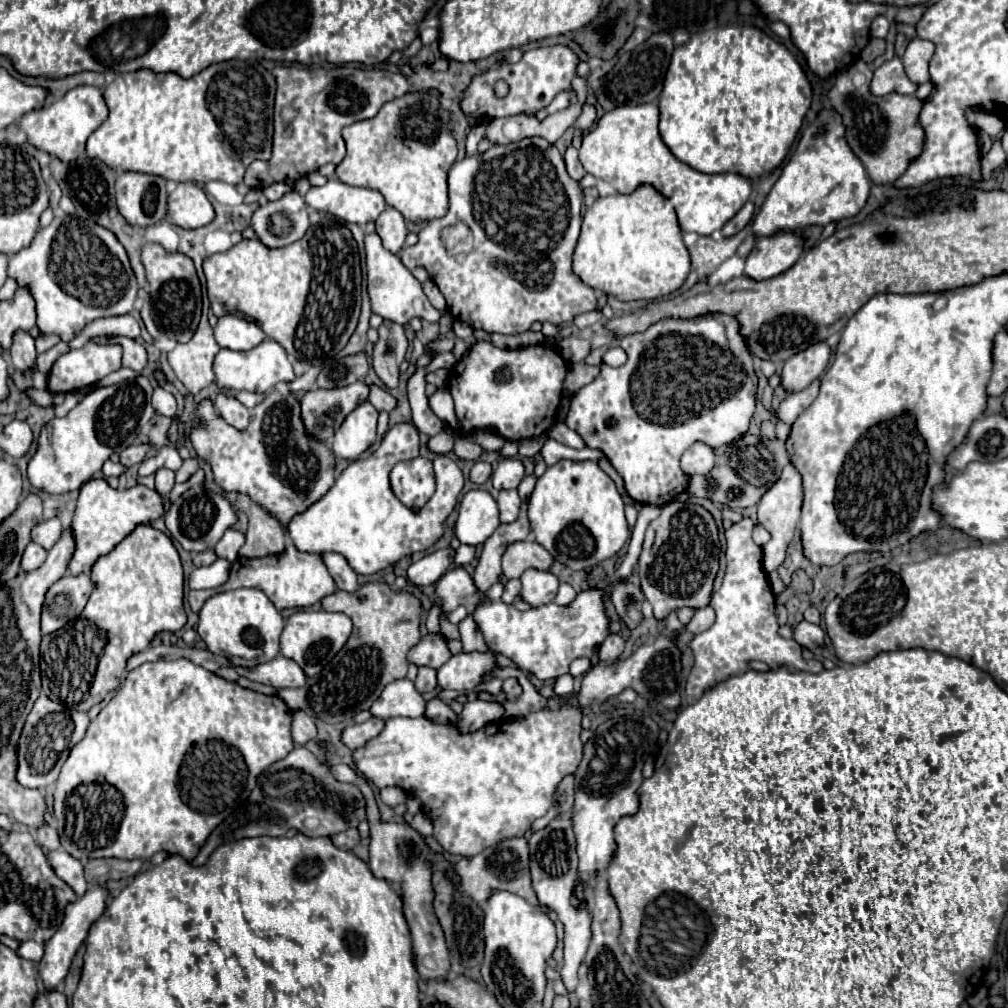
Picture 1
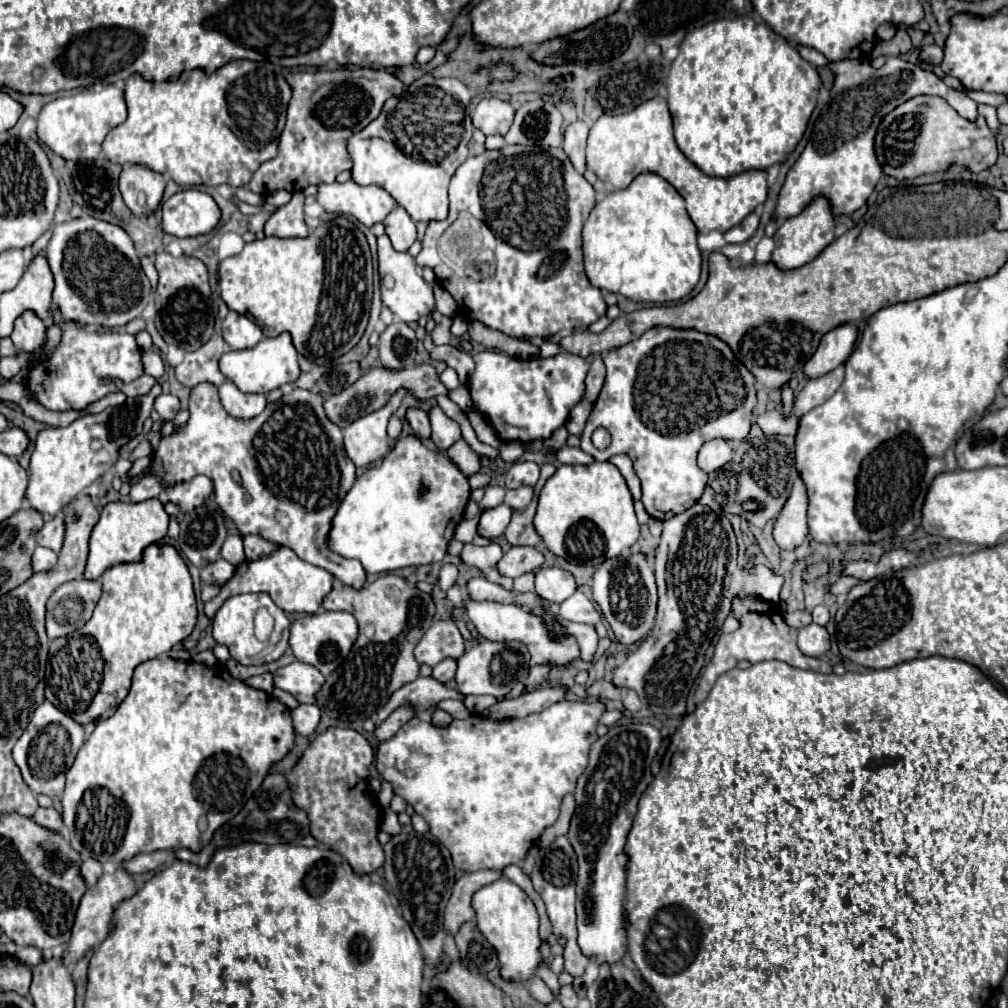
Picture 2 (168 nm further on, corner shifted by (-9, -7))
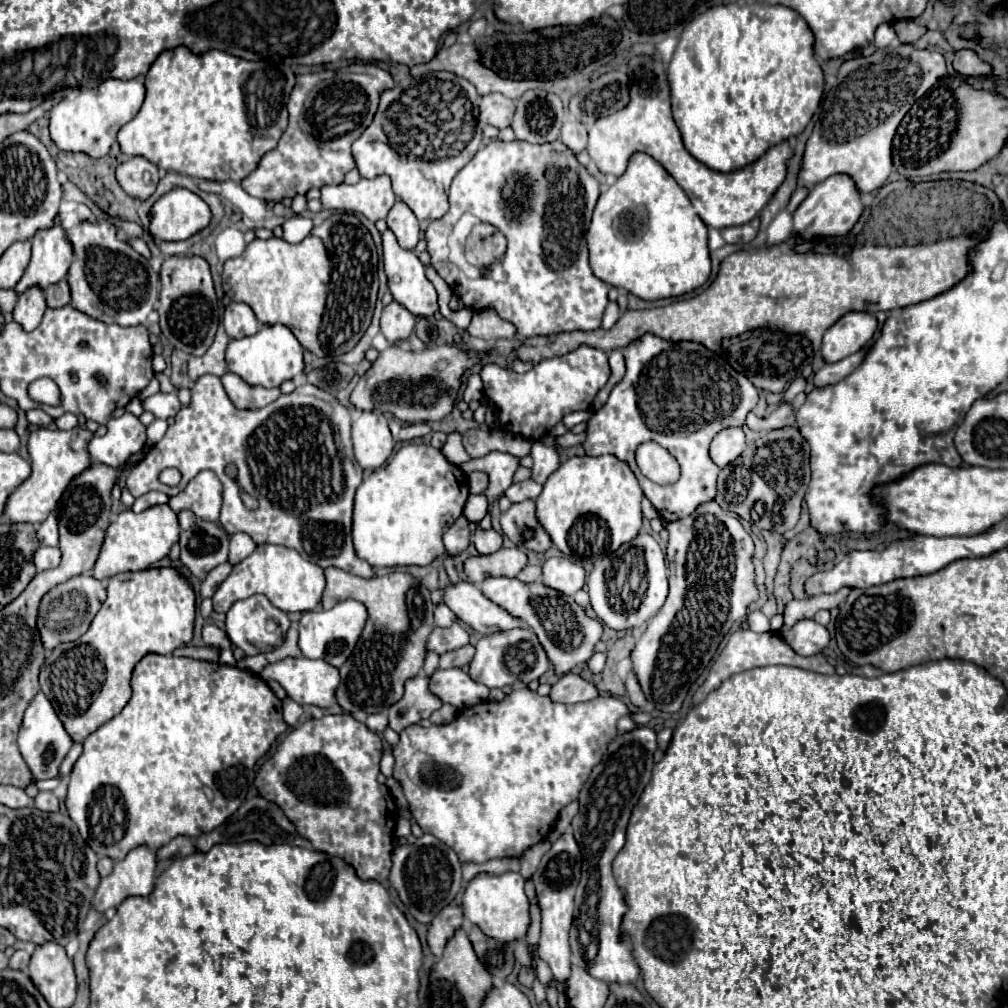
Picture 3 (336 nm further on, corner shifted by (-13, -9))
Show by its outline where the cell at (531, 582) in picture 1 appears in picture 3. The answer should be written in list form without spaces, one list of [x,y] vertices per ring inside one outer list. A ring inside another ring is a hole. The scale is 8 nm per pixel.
[[[550,557],[544,563],[542,583],[564,595],[574,595],[584,587],[586,571],[580,563],[574,563],[566,557]]]

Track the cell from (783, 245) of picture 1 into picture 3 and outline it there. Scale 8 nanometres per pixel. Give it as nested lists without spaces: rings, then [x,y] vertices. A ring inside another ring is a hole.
[[[836,173],[818,185],[808,193],[808,197],[800,203],[800,207],[794,211],[794,233],[798,233],[798,251],[808,251],[810,241],[822,233],[822,235],[846,235],[858,221],[858,217],[864,211],[864,203],[860,199],[860,191],[856,189],[856,183],[852,177],[844,173]]]

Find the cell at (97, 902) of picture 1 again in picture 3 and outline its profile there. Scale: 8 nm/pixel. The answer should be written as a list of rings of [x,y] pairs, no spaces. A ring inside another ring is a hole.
[[[146,845],[132,849],[122,861],[116,861],[114,871],[100,881],[92,907],[96,913],[104,913],[110,907],[118,907],[126,897],[150,895],[154,889],[154,871],[156,853]]]

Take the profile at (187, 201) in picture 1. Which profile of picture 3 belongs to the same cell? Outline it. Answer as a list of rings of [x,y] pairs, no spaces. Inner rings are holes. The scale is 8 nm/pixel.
[[[188,189],[162,195],[150,211],[146,235],[152,241],[184,241],[210,223],[210,207]]]

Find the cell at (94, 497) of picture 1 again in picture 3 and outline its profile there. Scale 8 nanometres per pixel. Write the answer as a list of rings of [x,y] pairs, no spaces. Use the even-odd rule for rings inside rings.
[[[156,505],[142,513],[132,513],[130,509],[122,511],[106,531],[102,551],[94,565],[94,577],[106,579],[124,571],[148,569],[150,565],[158,563],[170,553],[172,545],[178,541],[178,535],[180,535],[178,515],[168,505]]]

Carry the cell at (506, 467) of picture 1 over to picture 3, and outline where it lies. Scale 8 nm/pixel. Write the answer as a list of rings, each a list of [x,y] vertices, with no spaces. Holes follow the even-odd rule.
[[[536,441],[532,445],[530,455],[534,459],[532,479],[538,481],[538,483],[544,483],[550,477],[550,473],[554,473],[560,467],[560,453],[558,453],[556,447],[546,447],[540,441]]]

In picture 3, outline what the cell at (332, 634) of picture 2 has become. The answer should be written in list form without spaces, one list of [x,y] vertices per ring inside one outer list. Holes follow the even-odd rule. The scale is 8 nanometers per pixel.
[[[354,599],[340,601],[328,611],[324,611],[324,609],[322,611],[306,611],[302,615],[302,619],[298,621],[298,631],[300,631],[298,645],[302,649],[302,655],[308,659],[324,659],[326,663],[340,667],[352,653],[352,649],[364,629],[366,619],[368,619],[366,607]]]

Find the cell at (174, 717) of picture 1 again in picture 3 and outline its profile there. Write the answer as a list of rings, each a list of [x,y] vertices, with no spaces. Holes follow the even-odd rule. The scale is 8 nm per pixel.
[[[148,653],[142,657],[142,661],[134,667],[132,673],[132,697],[126,703],[126,707],[112,717],[108,723],[98,727],[94,733],[90,733],[84,739],[84,751],[78,757],[78,761],[72,767],[70,783],[68,783],[68,797],[66,797],[66,809],[76,827],[80,829],[80,835],[84,841],[100,855],[110,857],[114,861],[120,861],[126,857],[128,851],[132,851],[138,845],[148,845],[152,851],[166,845],[170,839],[178,835],[196,837],[200,833],[216,829],[220,823],[224,823],[244,801],[250,785],[254,783],[254,765],[260,757],[264,757],[270,747],[274,745],[276,737],[284,733],[288,725],[282,719],[282,703],[272,693],[272,689],[266,685],[266,681],[260,675],[254,675],[250,671],[220,665],[220,663],[208,663],[208,661],[196,661],[190,657],[174,657],[174,655],[156,655]]]

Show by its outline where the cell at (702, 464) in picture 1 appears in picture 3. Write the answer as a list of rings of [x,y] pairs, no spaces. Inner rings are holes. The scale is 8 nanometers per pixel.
[[[728,427],[728,429],[722,429],[714,441],[712,441],[712,447],[710,447],[710,457],[716,465],[724,467],[728,463],[732,463],[746,447],[746,441],[744,441],[744,429],[742,427]]]

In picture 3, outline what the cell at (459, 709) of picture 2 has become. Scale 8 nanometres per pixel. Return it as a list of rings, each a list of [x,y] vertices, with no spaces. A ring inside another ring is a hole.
[[[428,675],[410,677],[404,685],[404,697],[388,709],[390,729],[402,731],[422,719],[428,719],[432,711],[442,707],[442,701],[428,689]]]

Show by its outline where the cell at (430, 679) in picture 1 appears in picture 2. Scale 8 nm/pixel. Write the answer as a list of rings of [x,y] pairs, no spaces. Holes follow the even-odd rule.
[[[444,659],[434,667],[432,677],[440,679],[440,683],[452,683],[454,679],[454,671],[456,671],[456,661],[454,659]]]

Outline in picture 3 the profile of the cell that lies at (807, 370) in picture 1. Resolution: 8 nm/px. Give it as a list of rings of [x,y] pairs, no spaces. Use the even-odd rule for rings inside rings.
[[[850,311],[840,317],[824,335],[822,357],[836,363],[860,349],[864,349],[878,329],[878,319],[866,311]]]

